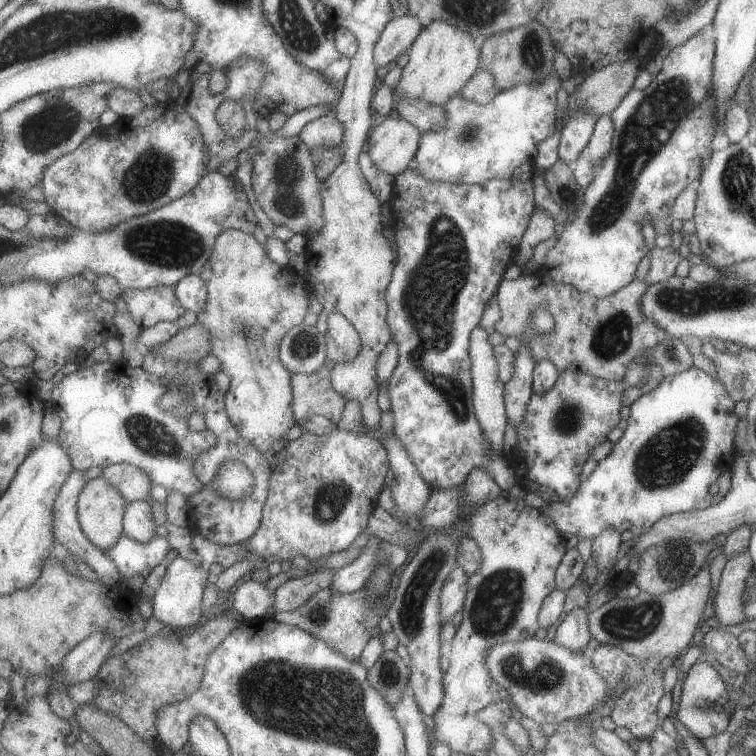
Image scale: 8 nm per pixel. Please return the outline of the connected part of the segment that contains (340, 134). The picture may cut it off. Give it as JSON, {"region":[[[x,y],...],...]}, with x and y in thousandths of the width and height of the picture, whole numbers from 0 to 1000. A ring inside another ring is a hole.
{"region":[[[439,148],[406,163],[396,176],[401,188],[410,197],[430,193],[433,196],[450,194],[456,183],[456,167]]]}

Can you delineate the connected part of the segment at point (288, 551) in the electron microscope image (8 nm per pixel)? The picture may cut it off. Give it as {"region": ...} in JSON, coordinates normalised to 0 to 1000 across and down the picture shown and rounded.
{"region":[[[448,566],[433,577],[401,571],[397,578],[382,585],[380,606],[366,622],[370,624],[360,626],[357,634],[357,655],[349,669],[345,696],[329,714],[295,722],[266,706],[255,706],[255,722],[272,750],[287,743],[296,754],[331,735],[352,742],[366,738],[373,743],[385,743],[390,735],[401,735],[413,742],[459,728],[475,712],[475,706],[488,700],[488,685],[501,668],[504,651],[512,644],[511,634],[519,630],[513,595],[499,577]]]}

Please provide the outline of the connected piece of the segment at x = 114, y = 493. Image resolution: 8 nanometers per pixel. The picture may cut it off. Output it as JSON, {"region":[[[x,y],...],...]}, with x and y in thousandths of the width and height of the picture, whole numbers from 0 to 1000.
{"region":[[[135,628],[116,636],[103,664],[103,680],[114,710],[134,728],[149,725],[164,708],[165,676],[168,665],[161,651]]]}

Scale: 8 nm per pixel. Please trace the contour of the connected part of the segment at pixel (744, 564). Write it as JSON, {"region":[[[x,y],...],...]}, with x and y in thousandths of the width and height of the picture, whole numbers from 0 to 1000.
{"region":[[[988,728],[967,735],[956,750],[950,776],[943,790],[943,808],[956,832],[985,823],[984,796],[980,792],[985,767],[997,749]]]}

